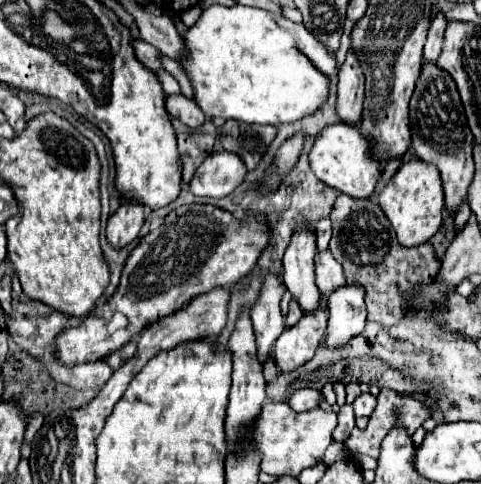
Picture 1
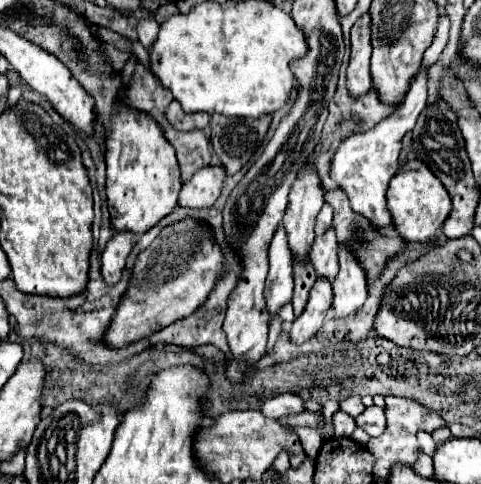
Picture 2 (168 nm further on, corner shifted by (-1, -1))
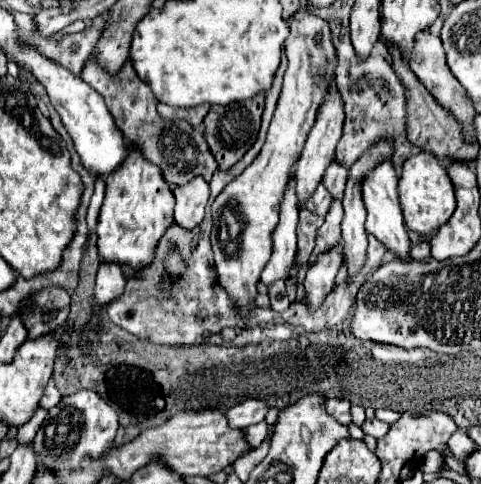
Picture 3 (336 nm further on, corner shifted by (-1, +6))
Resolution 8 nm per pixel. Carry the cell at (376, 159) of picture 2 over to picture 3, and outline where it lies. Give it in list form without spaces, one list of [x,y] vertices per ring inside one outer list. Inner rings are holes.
[[[384,161],[382,165],[374,167],[372,173],[362,181],[362,195],[364,195],[364,205],[368,211],[366,217],[366,231],[372,233],[388,251],[392,251],[398,259],[410,261],[410,237],[404,225],[400,201],[398,201],[398,177],[394,173],[392,161]]]

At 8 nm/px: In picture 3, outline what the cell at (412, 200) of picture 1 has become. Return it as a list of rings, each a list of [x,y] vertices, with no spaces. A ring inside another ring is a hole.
[[[422,151],[404,163],[404,171],[398,181],[398,189],[400,189],[402,211],[404,211],[404,223],[408,229],[412,229],[416,233],[422,233],[422,235],[434,233],[440,225],[444,225],[452,217],[452,213],[456,209],[452,181],[448,177],[442,161],[438,157],[434,157],[432,153]]]

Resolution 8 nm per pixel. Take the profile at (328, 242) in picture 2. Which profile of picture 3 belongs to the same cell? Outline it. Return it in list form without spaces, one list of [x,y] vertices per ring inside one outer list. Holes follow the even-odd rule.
[[[332,199],[332,205],[328,209],[328,215],[324,217],[324,225],[320,227],[318,231],[318,237],[316,237],[316,249],[311,253],[309,257],[309,263],[314,263],[314,259],[324,253],[326,249],[334,247],[334,245],[340,245],[342,241],[342,229],[340,229],[340,223],[342,223],[342,201],[340,199]]]

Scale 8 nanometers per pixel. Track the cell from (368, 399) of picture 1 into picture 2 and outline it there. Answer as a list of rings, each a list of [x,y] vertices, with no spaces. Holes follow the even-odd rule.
[[[368,406],[360,416],[356,416],[356,424],[368,432],[368,436],[380,436],[386,428],[384,410],[378,406]]]

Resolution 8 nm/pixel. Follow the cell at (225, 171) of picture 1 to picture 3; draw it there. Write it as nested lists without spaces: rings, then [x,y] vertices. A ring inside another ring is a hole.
[[[194,177],[188,185],[172,189],[176,207],[174,207],[174,223],[182,229],[194,229],[204,219],[204,207],[208,203],[210,187],[202,177]]]

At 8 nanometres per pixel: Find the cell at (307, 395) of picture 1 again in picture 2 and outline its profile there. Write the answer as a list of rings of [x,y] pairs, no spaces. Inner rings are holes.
[[[280,394],[280,396],[274,396],[268,402],[264,402],[260,410],[266,412],[266,416],[270,416],[270,418],[292,416],[292,414],[300,414],[304,410],[304,400],[298,394]]]

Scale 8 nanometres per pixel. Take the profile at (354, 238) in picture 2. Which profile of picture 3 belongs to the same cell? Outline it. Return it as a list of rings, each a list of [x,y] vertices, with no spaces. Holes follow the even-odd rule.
[[[332,161],[330,167],[326,169],[326,173],[322,177],[322,183],[330,191],[332,197],[342,199],[342,189],[346,185],[346,173],[348,173],[348,169],[344,165],[340,165],[338,161]]]

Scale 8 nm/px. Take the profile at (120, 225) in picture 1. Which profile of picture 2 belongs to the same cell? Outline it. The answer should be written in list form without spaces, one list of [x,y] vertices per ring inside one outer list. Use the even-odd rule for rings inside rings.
[[[118,232],[108,240],[102,252],[102,276],[106,284],[116,284],[120,280],[126,258],[132,252],[132,246],[134,246],[134,234],[130,232]]]

